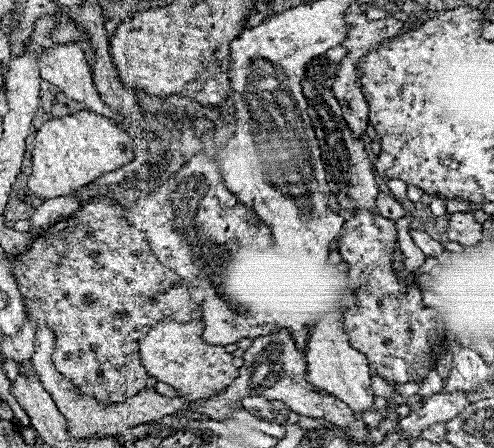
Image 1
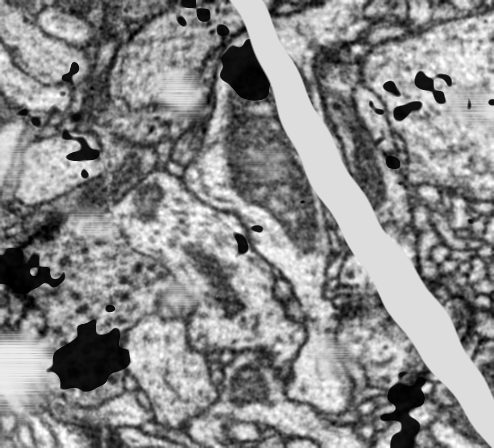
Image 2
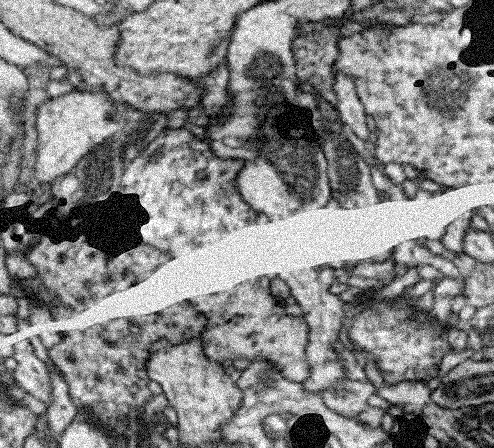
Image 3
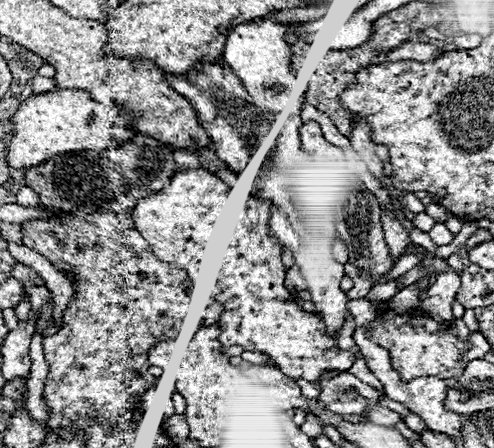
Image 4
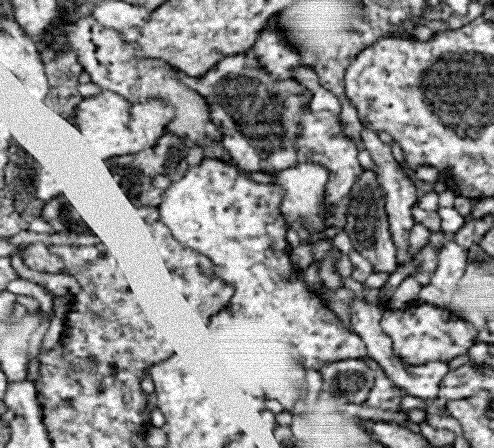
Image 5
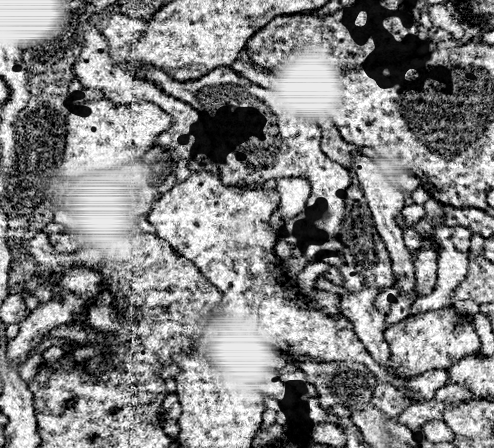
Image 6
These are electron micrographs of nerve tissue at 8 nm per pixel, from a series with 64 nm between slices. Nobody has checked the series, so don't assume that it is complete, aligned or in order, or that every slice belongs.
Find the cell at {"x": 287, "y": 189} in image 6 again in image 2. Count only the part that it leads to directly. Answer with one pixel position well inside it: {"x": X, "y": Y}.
{"x": 251, "y": 169}

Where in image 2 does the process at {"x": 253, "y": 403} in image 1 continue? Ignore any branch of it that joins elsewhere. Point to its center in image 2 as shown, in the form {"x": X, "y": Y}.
{"x": 242, "y": 433}

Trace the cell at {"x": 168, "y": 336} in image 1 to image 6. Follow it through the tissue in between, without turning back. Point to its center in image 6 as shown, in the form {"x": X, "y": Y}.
{"x": 222, "y": 412}

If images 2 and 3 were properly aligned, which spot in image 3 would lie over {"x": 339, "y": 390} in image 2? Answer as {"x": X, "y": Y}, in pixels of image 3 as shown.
{"x": 348, "y": 382}

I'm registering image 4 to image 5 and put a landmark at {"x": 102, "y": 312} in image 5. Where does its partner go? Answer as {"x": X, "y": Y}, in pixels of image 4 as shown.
{"x": 112, "y": 298}

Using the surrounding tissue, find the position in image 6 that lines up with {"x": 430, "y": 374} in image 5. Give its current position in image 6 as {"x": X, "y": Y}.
{"x": 430, "y": 384}

